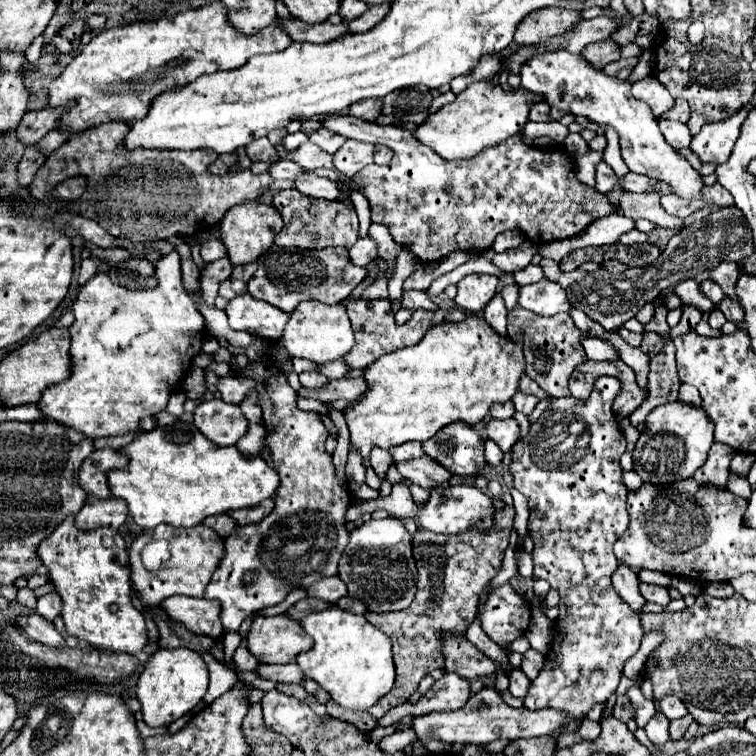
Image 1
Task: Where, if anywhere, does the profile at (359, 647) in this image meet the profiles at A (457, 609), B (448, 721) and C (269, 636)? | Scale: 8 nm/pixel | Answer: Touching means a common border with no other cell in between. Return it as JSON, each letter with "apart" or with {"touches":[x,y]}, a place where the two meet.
{"A":{"touches":[392,657]},"B":"apart","C":{"touches":[307,635]}}

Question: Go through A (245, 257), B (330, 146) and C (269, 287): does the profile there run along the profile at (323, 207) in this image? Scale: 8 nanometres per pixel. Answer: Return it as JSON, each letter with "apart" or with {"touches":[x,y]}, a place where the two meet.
{"A":{"touches":[281,219]},"B":"apart","C":{"touches":[309,249]}}

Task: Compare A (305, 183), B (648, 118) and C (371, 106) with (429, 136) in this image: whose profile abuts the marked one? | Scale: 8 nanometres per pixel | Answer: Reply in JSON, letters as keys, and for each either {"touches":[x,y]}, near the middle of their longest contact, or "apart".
{"A":"apart","B":{"touches":[534,92]},"C":"apart"}

